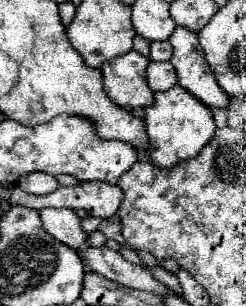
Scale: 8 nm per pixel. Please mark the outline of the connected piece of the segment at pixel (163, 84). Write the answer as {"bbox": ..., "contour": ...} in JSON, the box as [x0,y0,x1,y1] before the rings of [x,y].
{"bbox":[147,62,177,92],"contour":[[[149,62],[147,84],[153,92],[165,92],[177,84],[177,74],[171,62]]]}

